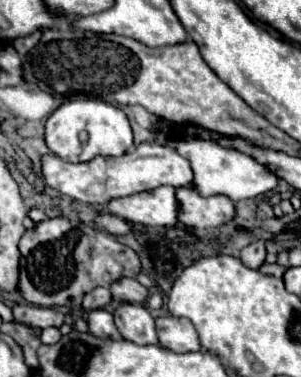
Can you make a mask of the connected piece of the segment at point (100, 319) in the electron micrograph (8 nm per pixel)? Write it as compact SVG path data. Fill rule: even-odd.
M105 309L89 311L87 325L89 325L89 333L99 339L115 339L115 341L121 339L121 335L113 335L113 315Z

